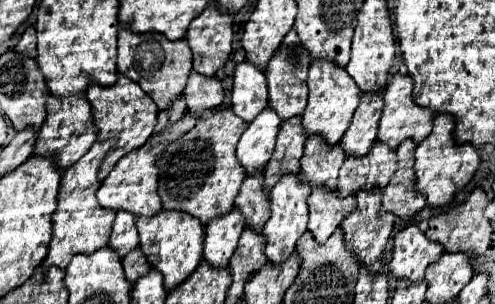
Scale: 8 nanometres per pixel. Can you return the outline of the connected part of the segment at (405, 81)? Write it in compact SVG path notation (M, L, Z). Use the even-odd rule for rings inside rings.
M400 73L392 75L392 81L386 85L386 91L384 91L384 109L382 109L382 117L380 117L378 141L388 143L392 149L396 149L398 143L408 139L408 137L414 139L414 143L420 143L424 137L430 135L432 119L434 119L434 113L430 109L416 105L414 97L412 97L410 75L400 75Z

